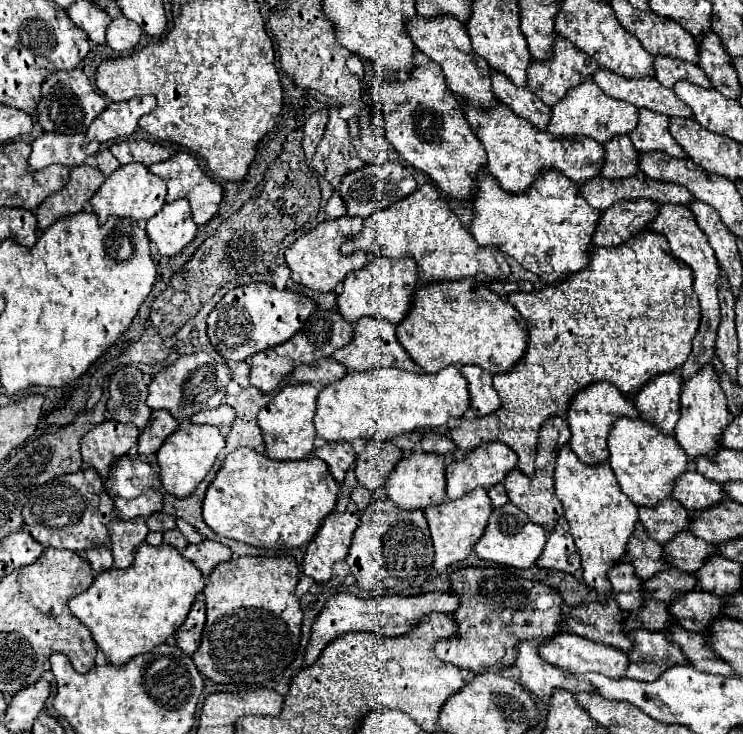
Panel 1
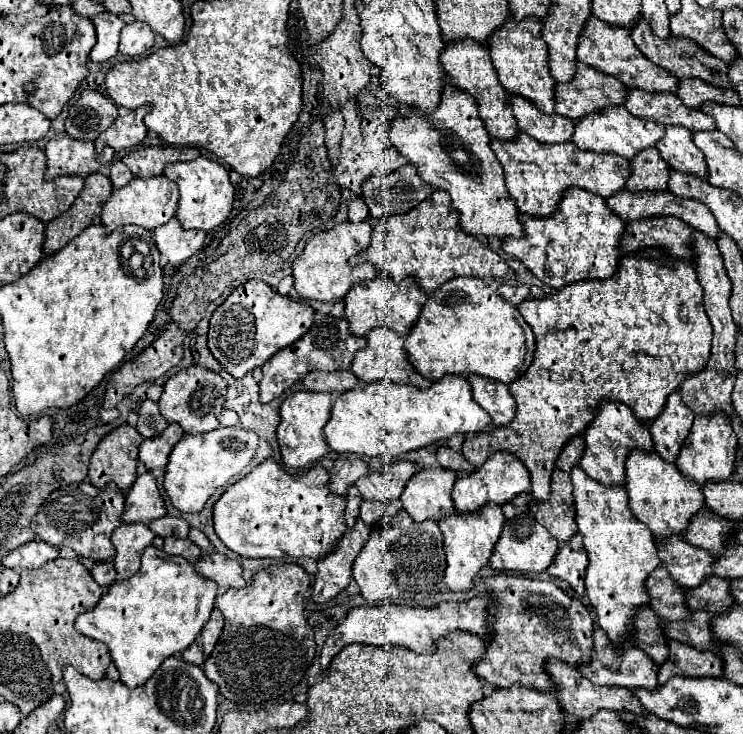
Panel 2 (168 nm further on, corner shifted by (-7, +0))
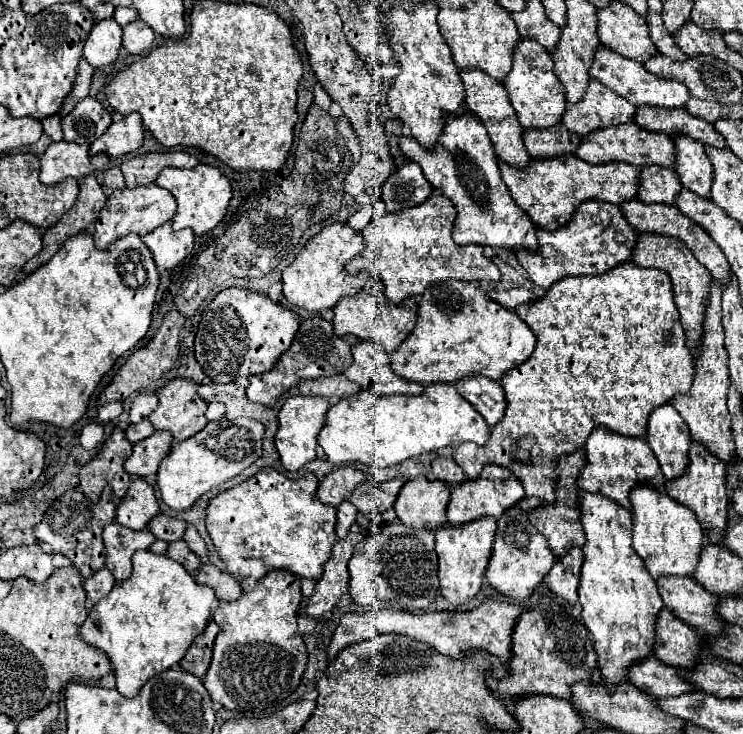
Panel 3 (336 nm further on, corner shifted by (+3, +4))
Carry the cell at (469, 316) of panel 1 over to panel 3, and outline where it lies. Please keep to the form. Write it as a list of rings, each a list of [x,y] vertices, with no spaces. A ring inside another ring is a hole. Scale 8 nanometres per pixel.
[[[449,280],[425,290],[425,294],[419,300],[417,324],[409,338],[391,354],[391,366],[393,372],[397,372],[401,378],[409,382],[419,382],[423,386],[435,382],[455,384],[457,380],[471,374],[483,374],[491,380],[499,380],[507,370],[523,364],[531,356],[531,352],[535,350],[535,342],[537,340],[531,328],[513,310],[507,310],[501,304],[493,302],[471,282]]]

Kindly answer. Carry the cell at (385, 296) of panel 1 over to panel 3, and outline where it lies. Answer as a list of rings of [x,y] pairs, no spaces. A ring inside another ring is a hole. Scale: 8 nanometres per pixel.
[[[381,282],[373,284],[371,288],[363,288],[359,294],[343,298],[335,308],[335,318],[333,318],[333,326],[335,326],[335,334],[337,336],[347,336],[353,334],[361,340],[369,340],[379,344],[387,354],[391,354],[393,350],[399,348],[399,344],[407,338],[407,334],[413,330],[415,322],[417,322],[417,302],[413,302],[413,298],[405,298],[399,306],[393,306],[391,302],[385,302],[385,296],[381,294]]]

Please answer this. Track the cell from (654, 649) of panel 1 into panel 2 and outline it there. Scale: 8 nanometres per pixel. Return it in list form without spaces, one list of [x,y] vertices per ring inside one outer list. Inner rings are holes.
[[[667,640],[667,648],[669,658],[665,660],[665,664],[657,666],[659,684],[665,684],[673,674],[699,676],[699,678],[723,676],[721,660],[711,650],[697,650],[677,640]]]

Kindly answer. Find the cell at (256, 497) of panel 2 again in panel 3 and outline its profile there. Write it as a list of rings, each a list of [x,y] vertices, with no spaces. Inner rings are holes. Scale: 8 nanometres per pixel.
[[[263,468],[253,478],[237,484],[231,490],[217,494],[207,508],[207,532],[211,536],[211,542],[215,544],[217,554],[225,562],[227,572],[243,580],[247,576],[263,578],[271,570],[287,570],[291,574],[297,574],[299,578],[309,578],[317,582],[337,540],[335,536],[337,510],[333,506],[325,506],[319,502],[319,498],[315,496],[317,484],[319,480],[311,472],[307,472],[303,478],[293,480],[279,474],[273,468]]]

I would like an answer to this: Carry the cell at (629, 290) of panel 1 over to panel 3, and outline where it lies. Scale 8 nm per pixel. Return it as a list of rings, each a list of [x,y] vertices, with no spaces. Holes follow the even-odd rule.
[[[625,262],[625,264],[619,264],[617,268],[601,274],[601,276],[567,276],[559,282],[555,282],[543,298],[539,298],[537,302],[531,302],[531,304],[521,304],[515,308],[515,312],[519,314],[521,320],[525,320],[525,324],[535,332],[537,336],[537,346],[533,350],[533,354],[529,356],[527,362],[523,362],[521,366],[509,370],[509,374],[505,374],[499,384],[503,386],[505,390],[505,400],[507,400],[507,410],[505,410],[505,416],[503,420],[491,428],[491,438],[485,446],[473,446],[471,442],[465,442],[461,446],[457,446],[455,450],[455,462],[463,468],[463,472],[467,474],[469,480],[475,480],[479,478],[481,474],[481,468],[487,466],[487,464],[497,464],[497,466],[503,466],[507,470],[511,470],[519,480],[521,484],[525,486],[525,492],[527,496],[535,496],[535,498],[541,498],[545,502],[555,502],[555,486],[557,486],[557,474],[555,474],[555,466],[557,466],[557,458],[561,454],[573,454],[575,450],[583,448],[585,440],[589,438],[591,430],[597,428],[597,426],[605,426],[607,430],[611,432],[617,432],[617,434],[623,434],[623,436],[645,436],[647,432],[647,418],[649,414],[657,408],[657,406],[663,406],[667,402],[673,402],[675,396],[679,394],[685,394],[689,392],[691,384],[693,384],[693,374],[695,374],[695,368],[693,368],[693,358],[685,346],[685,330],[681,328],[681,322],[679,322],[679,312],[675,308],[675,302],[673,302],[673,292],[671,292],[671,280],[669,276],[663,272],[663,270],[641,270],[639,266],[631,264],[631,262]]]

